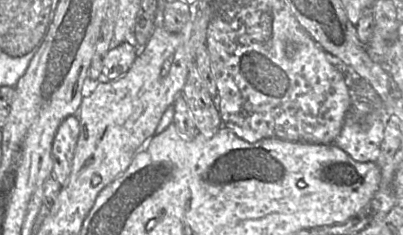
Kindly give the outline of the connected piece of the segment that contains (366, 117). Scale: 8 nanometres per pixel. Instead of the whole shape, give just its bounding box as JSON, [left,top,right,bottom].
[334,96,387,162]

